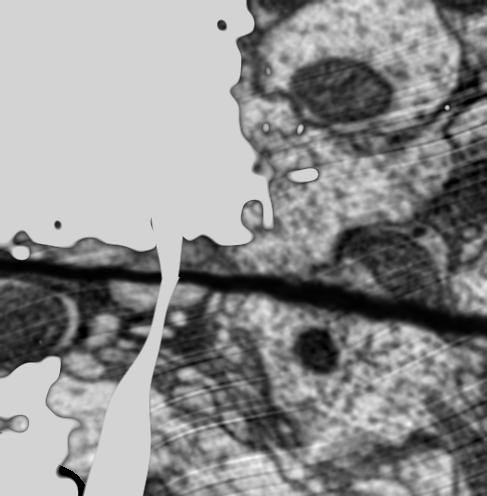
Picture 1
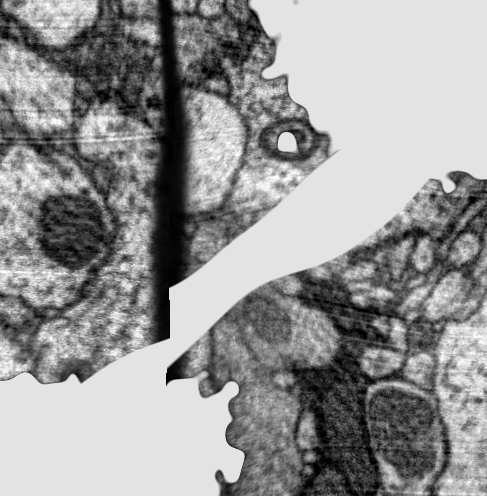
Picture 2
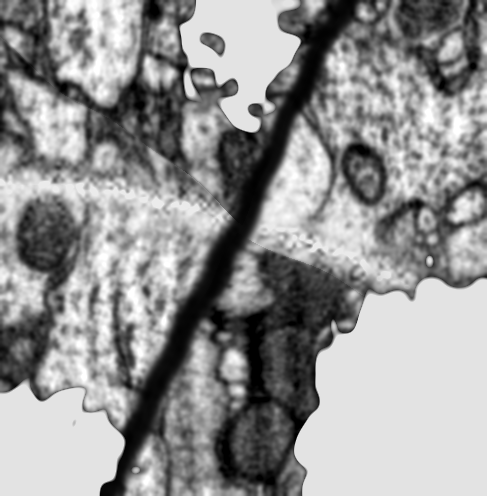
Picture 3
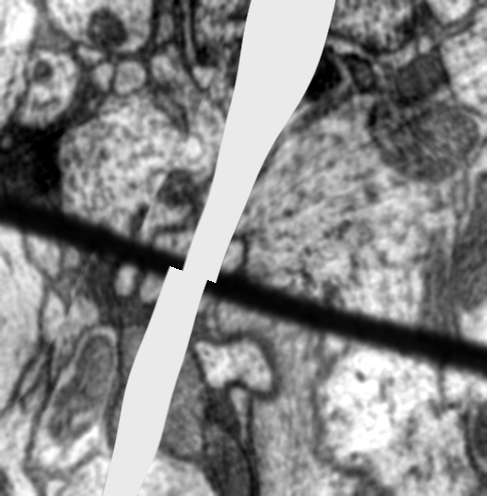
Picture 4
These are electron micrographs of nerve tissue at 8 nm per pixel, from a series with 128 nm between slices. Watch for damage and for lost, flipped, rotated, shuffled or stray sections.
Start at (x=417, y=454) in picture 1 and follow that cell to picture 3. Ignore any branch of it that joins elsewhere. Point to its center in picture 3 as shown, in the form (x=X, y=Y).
(x=453, y=46)

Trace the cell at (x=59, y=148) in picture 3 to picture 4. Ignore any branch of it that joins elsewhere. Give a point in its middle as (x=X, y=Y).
(x=482, y=66)

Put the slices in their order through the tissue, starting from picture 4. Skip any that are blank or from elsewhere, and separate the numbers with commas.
4, 1, 2, 3

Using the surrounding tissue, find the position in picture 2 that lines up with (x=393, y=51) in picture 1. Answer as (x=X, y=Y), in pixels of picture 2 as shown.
(x=9, y=206)

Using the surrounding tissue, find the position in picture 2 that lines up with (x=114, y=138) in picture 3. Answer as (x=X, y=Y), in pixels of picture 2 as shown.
(x=112, y=123)

